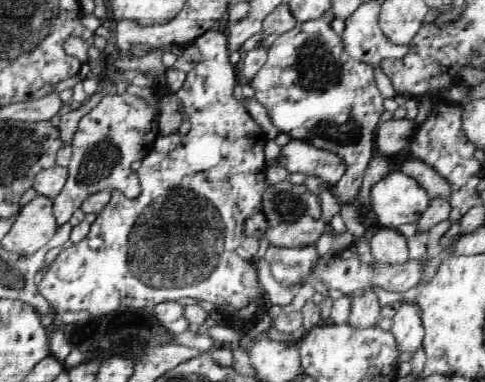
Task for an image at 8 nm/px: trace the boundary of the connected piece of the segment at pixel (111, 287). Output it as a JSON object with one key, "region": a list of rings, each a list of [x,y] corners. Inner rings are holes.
{"region":[[[225,29],[218,32],[210,31],[200,36],[200,38],[197,38],[197,40],[195,39],[193,47],[197,47],[197,49],[201,51],[201,61],[193,70],[187,73],[187,80],[185,80],[183,88],[177,91],[177,99],[181,102],[181,111],[184,118],[187,118],[191,123],[191,129],[187,134],[181,137],[179,144],[177,144],[176,148],[171,150],[169,154],[151,151],[143,160],[139,161],[137,172],[142,189],[141,195],[137,196],[135,200],[129,200],[120,190],[113,189],[107,206],[102,208],[101,212],[98,212],[95,221],[90,224],[87,236],[80,242],[68,248],[64,248],[50,264],[50,267],[38,284],[38,291],[47,299],[49,304],[54,306],[55,312],[61,312],[63,314],[85,310],[90,312],[91,317],[93,317],[97,316],[97,314],[100,316],[115,312],[115,310],[118,310],[120,307],[153,307],[167,301],[176,301],[179,298],[196,298],[198,300],[207,300],[207,302],[214,304],[217,310],[220,310],[223,325],[241,332],[247,324],[255,321],[268,310],[267,307],[263,307],[259,301],[262,282],[258,278],[254,261],[243,260],[243,258],[237,254],[237,247],[239,242],[245,237],[245,220],[251,218],[253,214],[262,212],[261,200],[263,200],[263,194],[269,186],[266,176],[267,166],[265,164],[265,154],[263,153],[262,147],[269,138],[262,127],[249,115],[247,109],[233,96],[235,85],[239,84],[241,79],[237,67],[233,66],[230,62],[227,42],[229,41],[227,41]]]}

